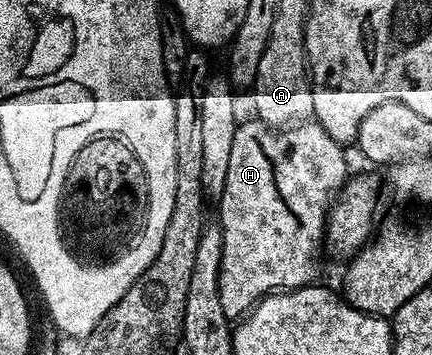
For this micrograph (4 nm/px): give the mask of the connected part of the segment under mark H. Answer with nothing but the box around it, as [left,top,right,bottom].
[219,120,350,320]

